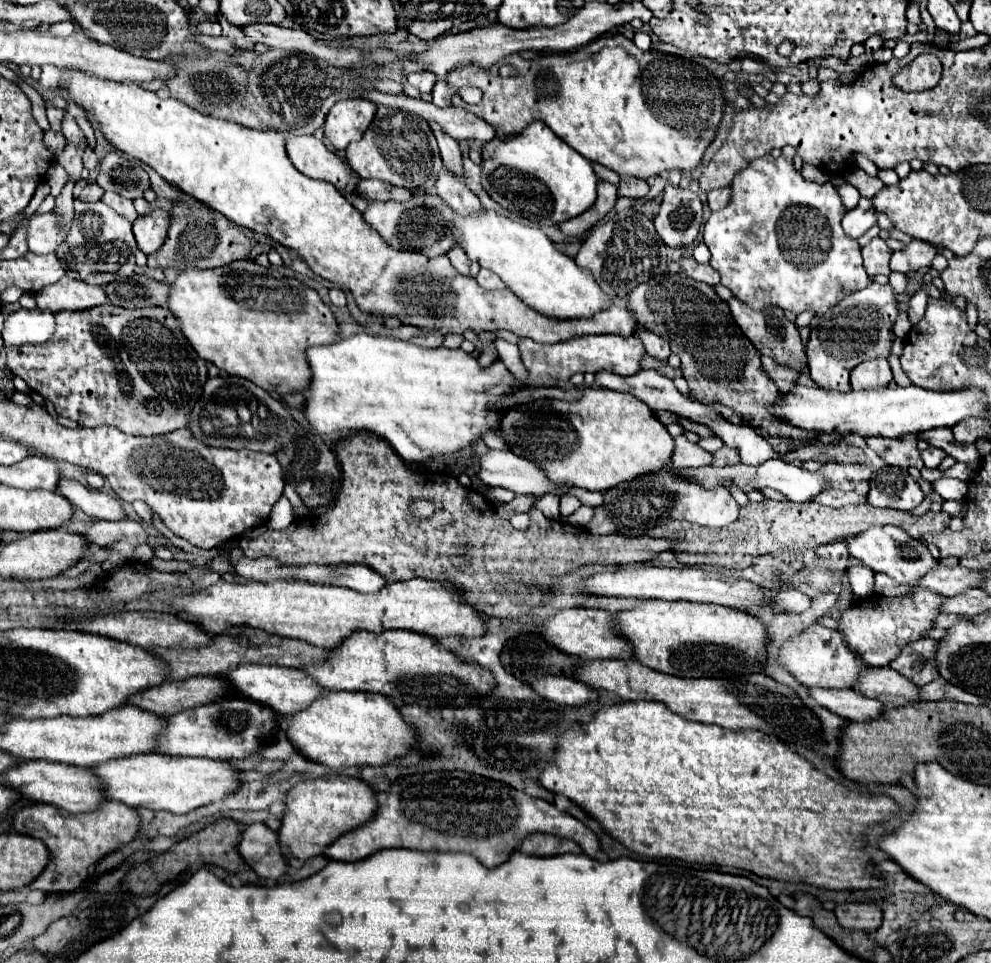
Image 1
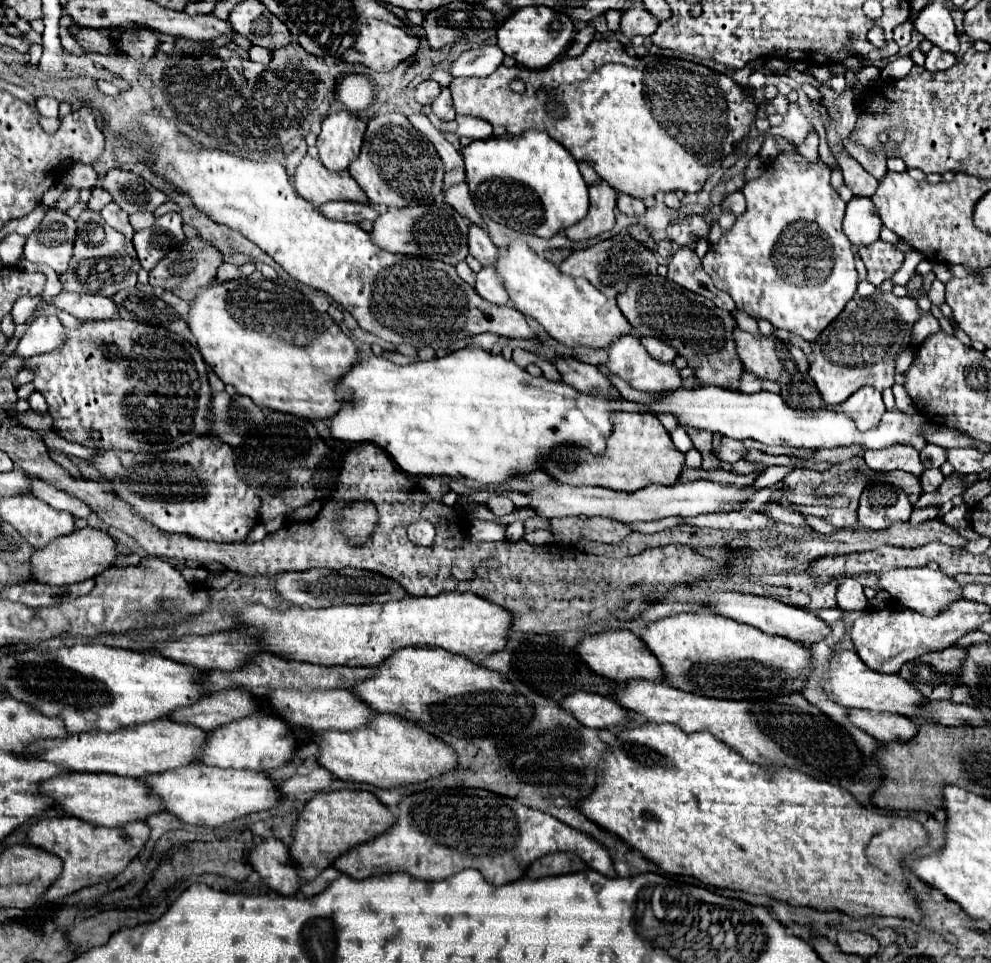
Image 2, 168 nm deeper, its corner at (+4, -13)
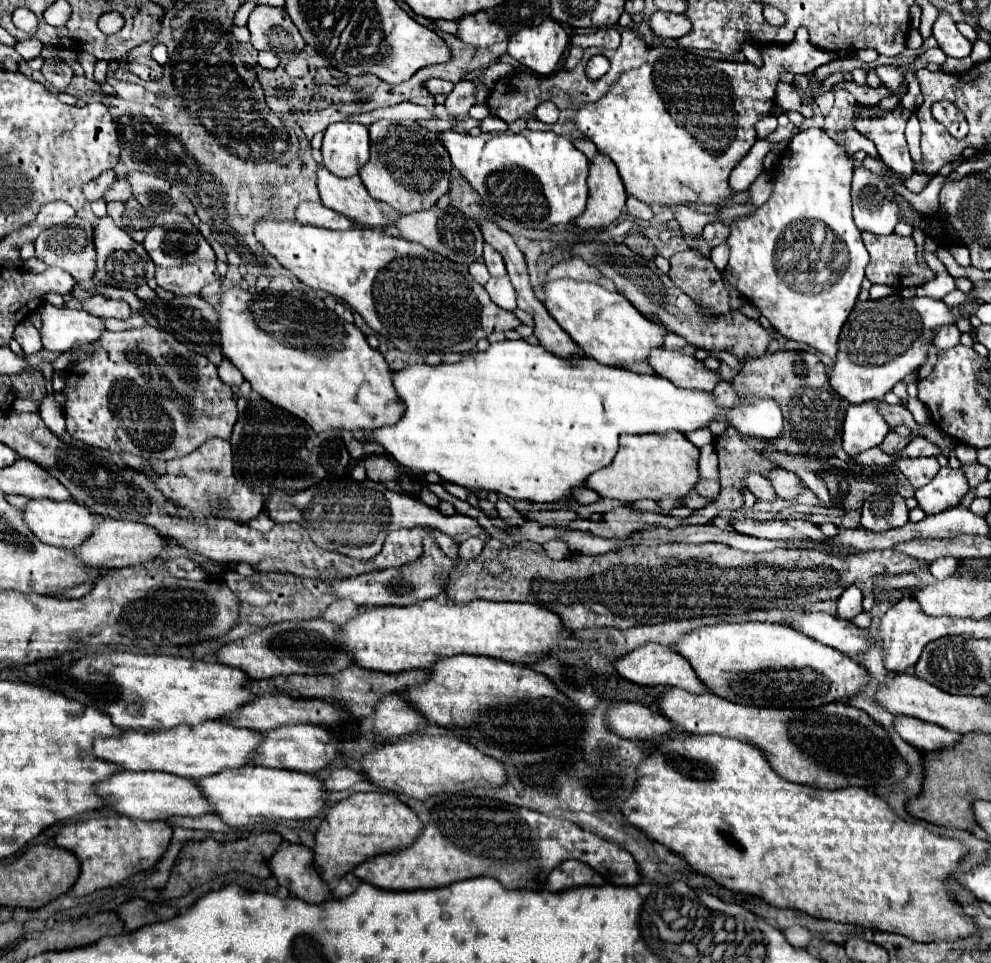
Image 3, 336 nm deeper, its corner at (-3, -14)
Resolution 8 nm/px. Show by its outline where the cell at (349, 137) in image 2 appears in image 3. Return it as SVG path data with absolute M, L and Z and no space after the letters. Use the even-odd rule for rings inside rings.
M333 123L323 137L323 167L337 177L353 177L369 159L369 131L359 123Z

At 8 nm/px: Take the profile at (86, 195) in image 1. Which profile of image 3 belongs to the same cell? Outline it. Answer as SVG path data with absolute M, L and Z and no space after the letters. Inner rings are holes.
M117 179L105 193L105 201L127 201L133 197L133 191L125 179Z

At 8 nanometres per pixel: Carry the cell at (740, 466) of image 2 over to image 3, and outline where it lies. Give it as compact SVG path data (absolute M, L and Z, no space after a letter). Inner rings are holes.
M777 467L777 469L771 471L769 481L773 483L777 495L779 495L781 499L785 499L785 501L797 499L797 495L805 489L805 485L801 483L801 479L799 479L795 473L791 473L791 471L787 471L787 469L781 469L781 467Z

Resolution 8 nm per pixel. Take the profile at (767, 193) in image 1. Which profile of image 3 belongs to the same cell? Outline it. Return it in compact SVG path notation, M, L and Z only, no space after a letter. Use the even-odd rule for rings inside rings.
M799 131L777 165L771 197L753 215L733 221L731 235L727 239L731 255L725 275L729 283L749 303L753 303L783 337L805 343L831 359L837 357L841 327L857 301L865 267L869 263L861 231L853 223L851 215L851 173L851 157L825 131Z

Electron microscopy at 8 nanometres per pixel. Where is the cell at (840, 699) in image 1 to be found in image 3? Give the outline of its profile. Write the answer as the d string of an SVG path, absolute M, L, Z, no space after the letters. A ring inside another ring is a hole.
M899 715L895 721L895 731L913 747L921 751L939 751L949 749L961 739L961 735L951 731L941 731L941 727L933 727L933 723L921 723L921 719Z

